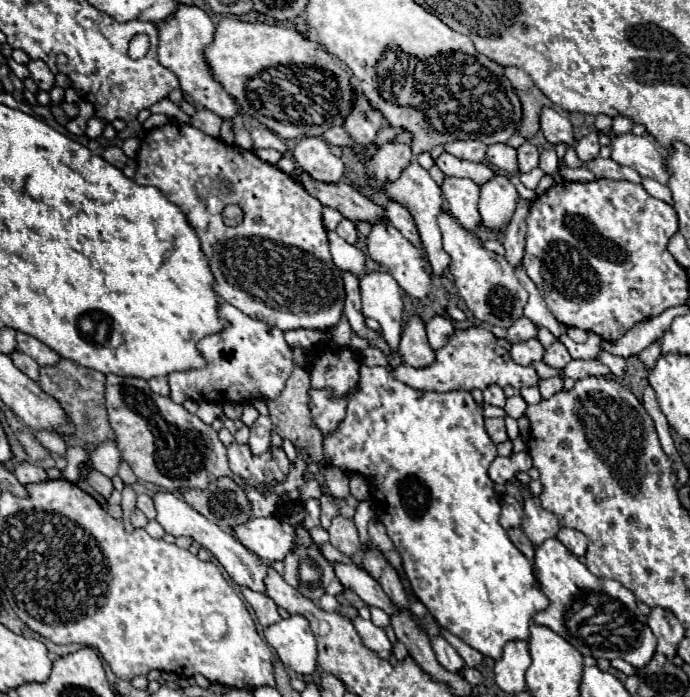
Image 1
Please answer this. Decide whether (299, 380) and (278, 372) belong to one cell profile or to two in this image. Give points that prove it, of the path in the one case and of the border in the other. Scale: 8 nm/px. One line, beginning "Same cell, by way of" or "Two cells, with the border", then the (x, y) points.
Two cells, with the border (264, 399), (274, 399), (280, 395), (281, 389), (284, 389), (286, 380), (288, 380), (290, 374), (292, 373), (294, 360)

